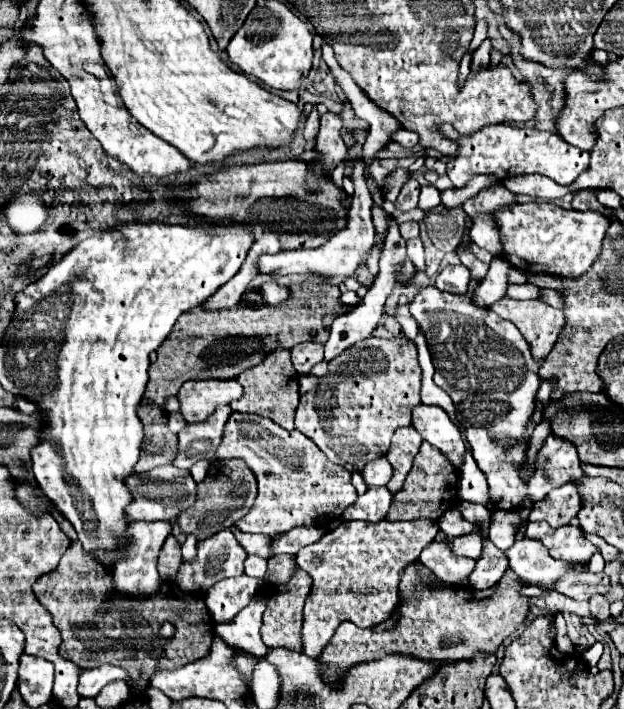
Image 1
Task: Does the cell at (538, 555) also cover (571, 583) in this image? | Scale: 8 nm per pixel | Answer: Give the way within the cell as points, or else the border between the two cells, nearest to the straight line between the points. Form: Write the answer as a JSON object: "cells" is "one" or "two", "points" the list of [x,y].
{"cells":"two","points":[[553,588],[557,584],[557,581],[561,579],[561,577],[564,577],[566,574],[569,574],[570,572],[576,571]]}

